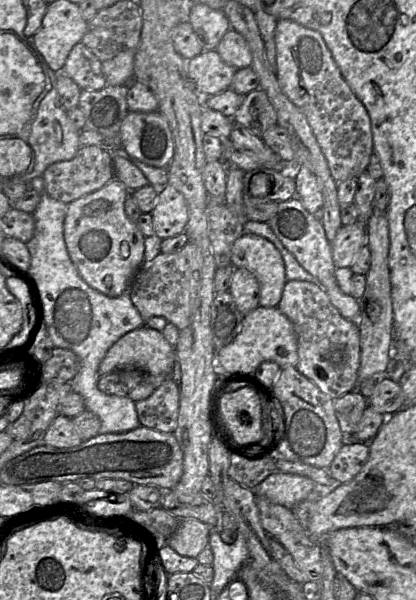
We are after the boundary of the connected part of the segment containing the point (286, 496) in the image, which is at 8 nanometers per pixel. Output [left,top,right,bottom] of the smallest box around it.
[253,471,315,509]

